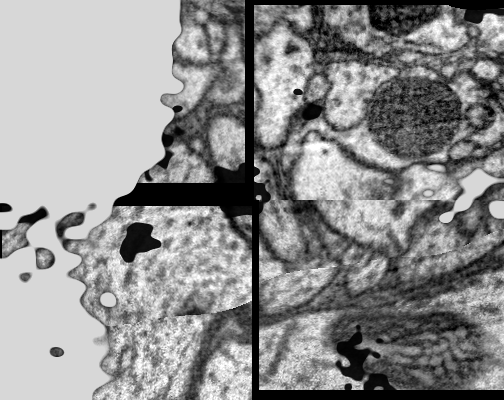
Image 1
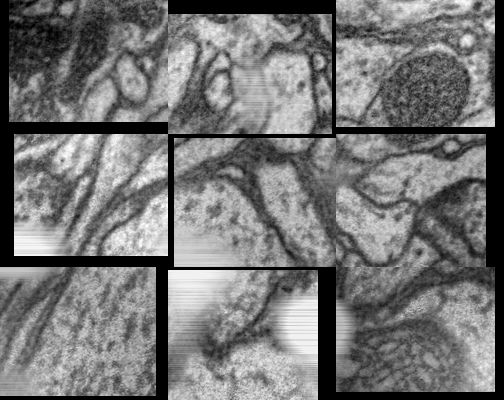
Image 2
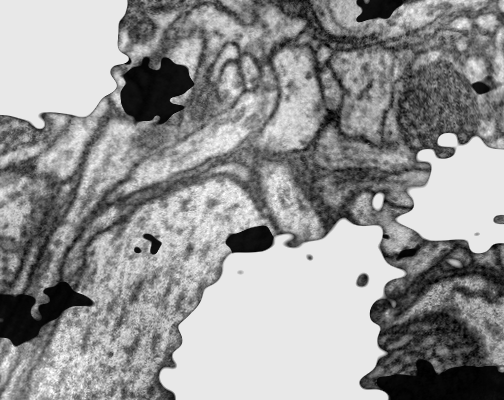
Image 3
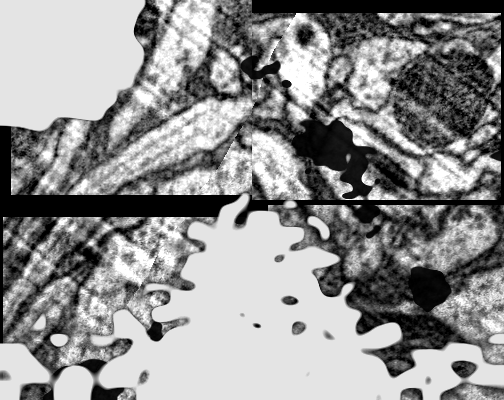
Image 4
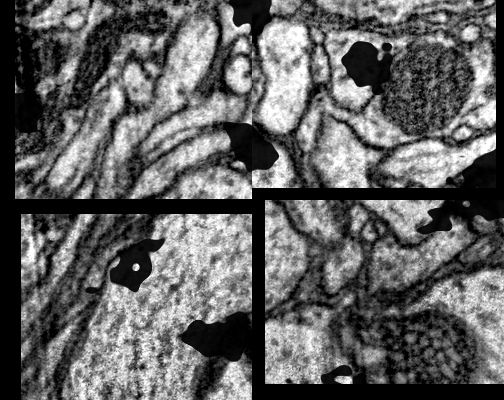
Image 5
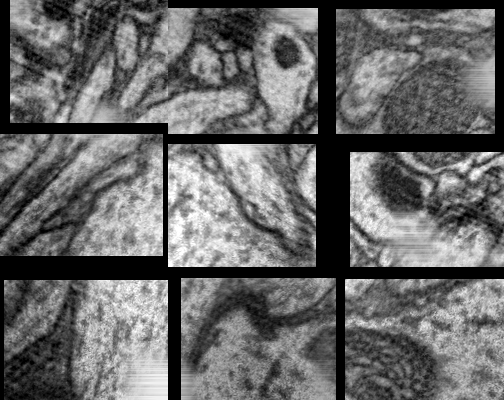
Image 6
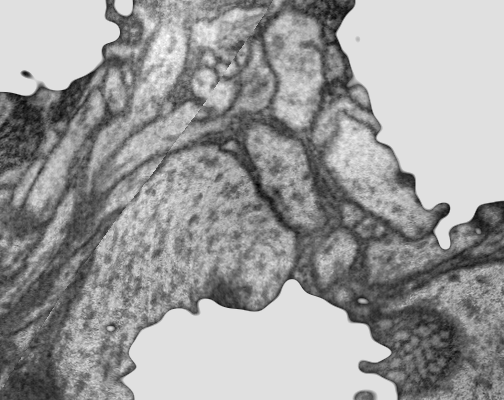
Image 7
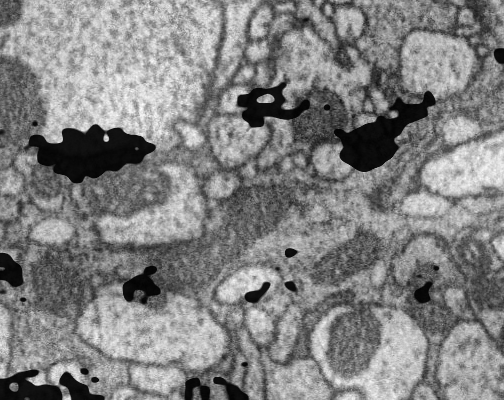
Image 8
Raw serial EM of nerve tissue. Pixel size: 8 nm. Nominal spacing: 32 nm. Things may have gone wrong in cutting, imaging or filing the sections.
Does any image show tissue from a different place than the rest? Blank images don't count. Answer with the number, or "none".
8

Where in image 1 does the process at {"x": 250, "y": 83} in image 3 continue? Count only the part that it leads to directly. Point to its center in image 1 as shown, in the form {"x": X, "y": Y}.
{"x": 215, "y": 28}

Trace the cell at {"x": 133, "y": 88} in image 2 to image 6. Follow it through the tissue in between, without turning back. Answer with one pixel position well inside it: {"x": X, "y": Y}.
{"x": 126, "y": 35}

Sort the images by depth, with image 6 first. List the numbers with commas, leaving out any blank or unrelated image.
6, 4, 1, 7, 5, 2, 3

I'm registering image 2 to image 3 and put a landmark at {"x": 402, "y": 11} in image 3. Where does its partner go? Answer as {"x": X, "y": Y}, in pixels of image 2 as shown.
{"x": 401, "y": 7}

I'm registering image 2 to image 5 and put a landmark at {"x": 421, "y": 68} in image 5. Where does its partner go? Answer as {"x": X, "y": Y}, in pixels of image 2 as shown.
{"x": 421, "y": 74}

